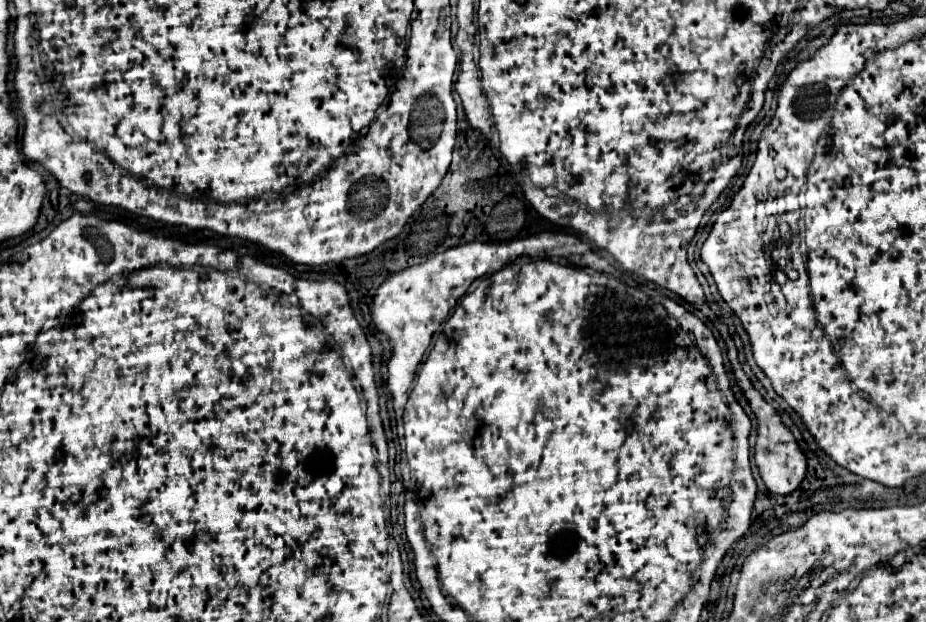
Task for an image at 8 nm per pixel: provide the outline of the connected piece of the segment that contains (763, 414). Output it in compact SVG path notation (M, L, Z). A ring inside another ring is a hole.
M736 358L730 360L732 362L732 368L734 368L734 374L736 374L736 380L740 384L740 388L744 390L746 398L750 400L750 406L758 418L758 442L756 442L756 448L754 448L754 460L756 460L756 466L760 470L760 476L764 480L764 484L768 486L768 490L772 494L790 494L794 492L802 480L806 478L806 470L808 470L808 458L806 454L802 452L802 448L798 446L794 434L786 428L786 424L782 422L780 414L760 396L758 390L754 390L750 378L742 372L742 368L738 366Z

